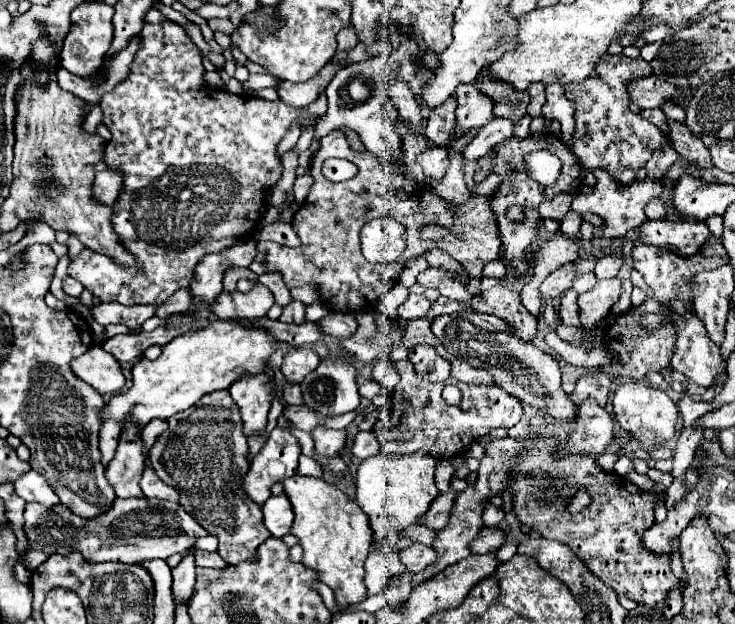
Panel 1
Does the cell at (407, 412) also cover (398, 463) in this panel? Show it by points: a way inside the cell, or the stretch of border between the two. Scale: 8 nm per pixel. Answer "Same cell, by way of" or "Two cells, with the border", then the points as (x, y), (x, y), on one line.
Two cells, with the border (382, 451), (401, 454), (412, 453)

